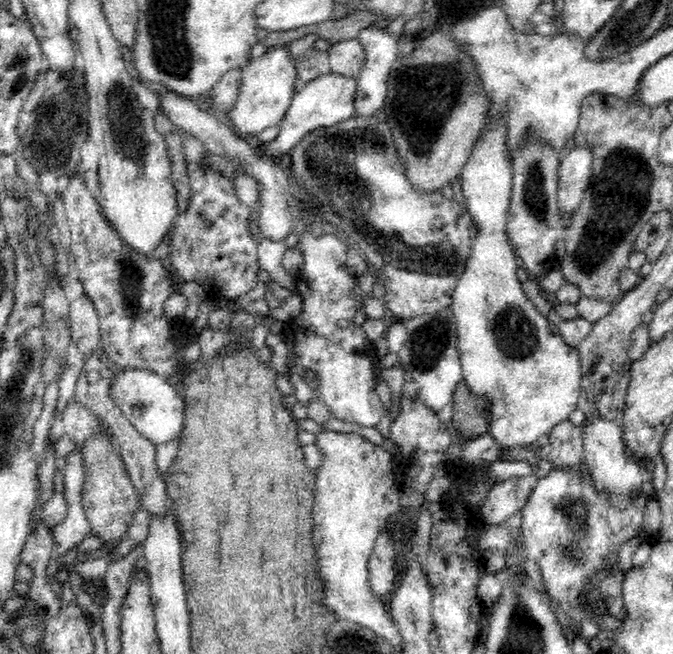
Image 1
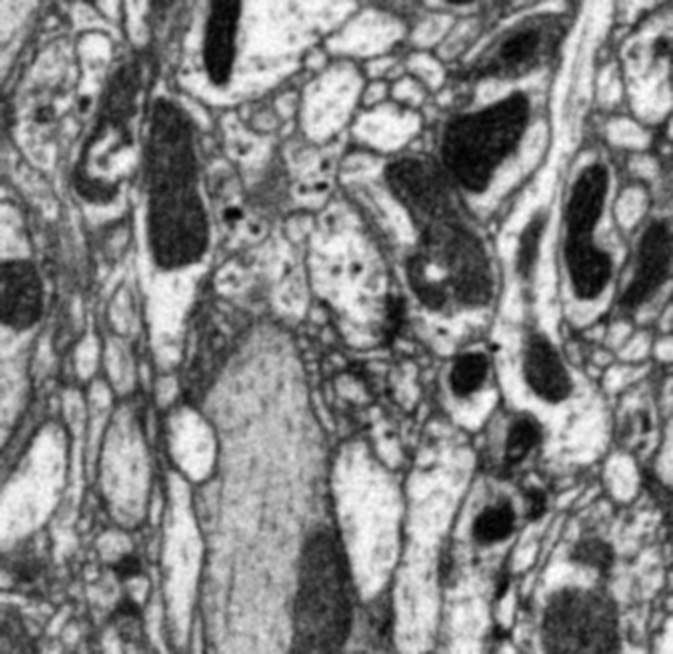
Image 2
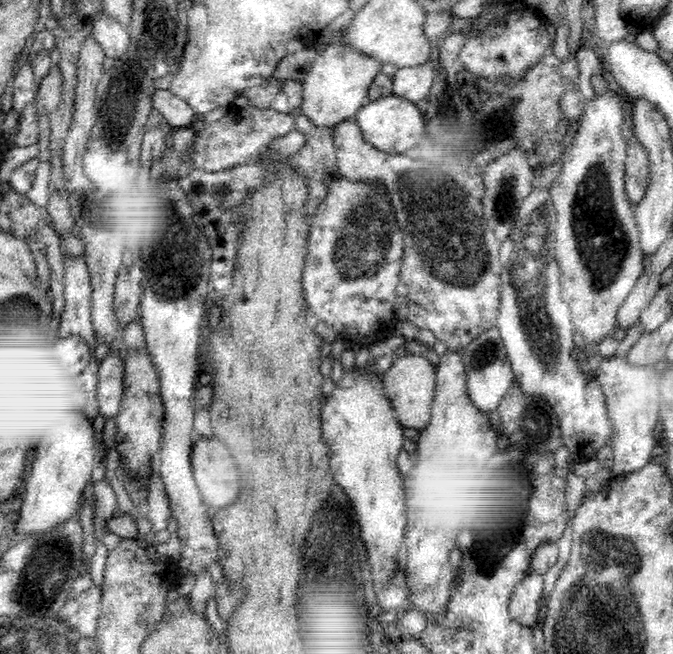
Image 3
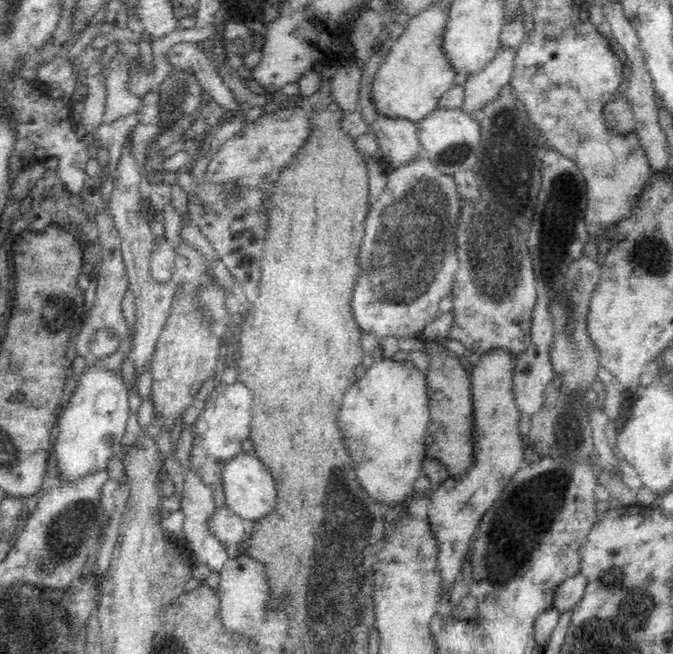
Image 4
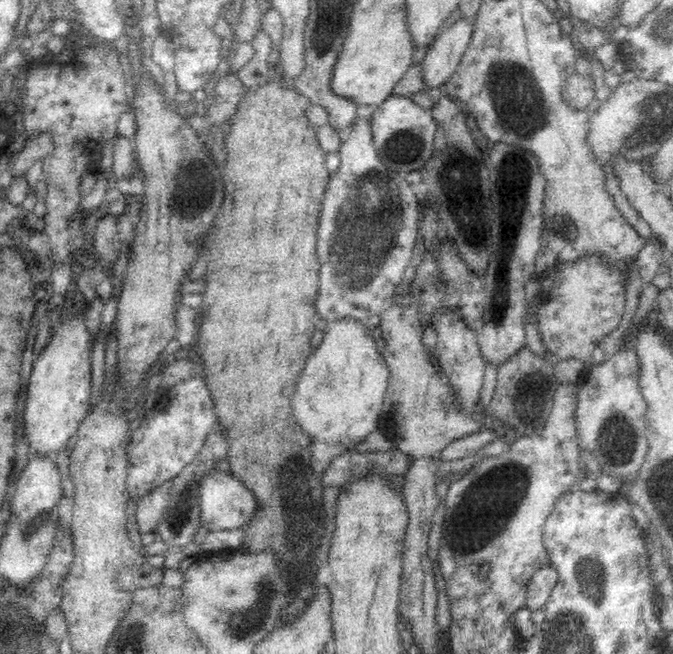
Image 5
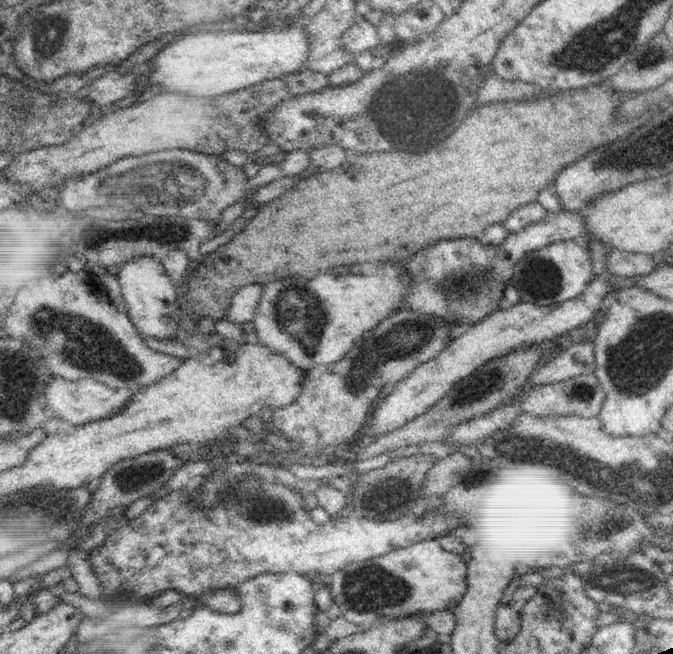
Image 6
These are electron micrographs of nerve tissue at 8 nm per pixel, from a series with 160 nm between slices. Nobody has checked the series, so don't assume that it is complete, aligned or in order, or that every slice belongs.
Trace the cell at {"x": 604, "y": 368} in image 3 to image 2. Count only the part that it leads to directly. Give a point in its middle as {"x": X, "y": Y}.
{"x": 622, "y": 480}

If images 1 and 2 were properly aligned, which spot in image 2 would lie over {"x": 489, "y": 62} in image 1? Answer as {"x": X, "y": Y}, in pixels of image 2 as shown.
{"x": 538, "y": 114}

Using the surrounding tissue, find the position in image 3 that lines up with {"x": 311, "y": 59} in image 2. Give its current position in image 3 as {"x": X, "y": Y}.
{"x": 302, "y": 67}

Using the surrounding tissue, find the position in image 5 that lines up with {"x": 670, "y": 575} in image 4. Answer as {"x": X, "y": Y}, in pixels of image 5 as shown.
{"x": 631, "y": 562}

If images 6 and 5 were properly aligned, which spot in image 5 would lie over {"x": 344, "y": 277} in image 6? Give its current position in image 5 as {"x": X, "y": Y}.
{"x": 317, "y": 327}

